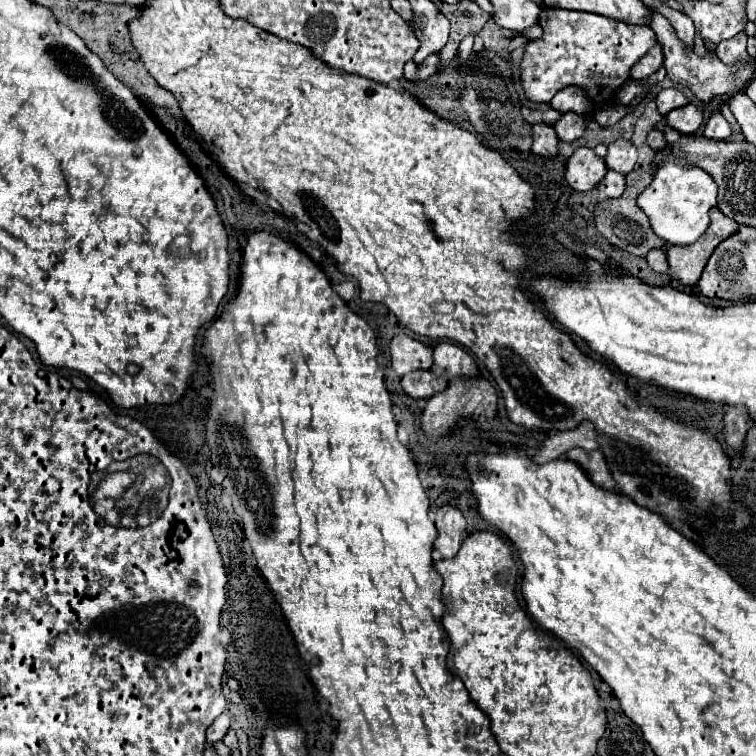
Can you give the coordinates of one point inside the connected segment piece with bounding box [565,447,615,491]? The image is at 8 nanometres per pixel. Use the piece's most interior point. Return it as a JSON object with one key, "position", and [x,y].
{"position":[593,462]}

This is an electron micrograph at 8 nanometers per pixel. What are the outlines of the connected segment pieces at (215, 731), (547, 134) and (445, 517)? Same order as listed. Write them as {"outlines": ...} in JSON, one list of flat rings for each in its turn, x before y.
{"outlines":[[[223,713,223,715,217,717,217,719,213,721,213,725,207,729,207,745,213,745,215,741,223,739,227,731,229,731,229,715]],[[545,123,533,125,533,153,541,157,559,155,559,139,551,125,545,125]],[[451,505,439,507,437,515,435,515,435,527,439,531,439,537,435,541,435,549,445,559,453,559,461,547,463,537,467,535,461,511]]]}

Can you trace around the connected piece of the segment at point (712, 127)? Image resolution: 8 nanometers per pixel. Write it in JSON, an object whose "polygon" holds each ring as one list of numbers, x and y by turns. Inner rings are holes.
{"polygon":[[713,113,709,117,709,121,705,123,705,127,703,127,703,135,707,139,713,139,713,141,729,139,731,137,731,127,729,127,729,123,725,121,725,117,721,113]]}

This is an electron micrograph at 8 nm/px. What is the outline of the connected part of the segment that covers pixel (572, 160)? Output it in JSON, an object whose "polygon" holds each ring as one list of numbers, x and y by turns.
{"polygon":[[579,147,567,161,565,179,575,191,591,191,605,177,609,167,589,147]]}

